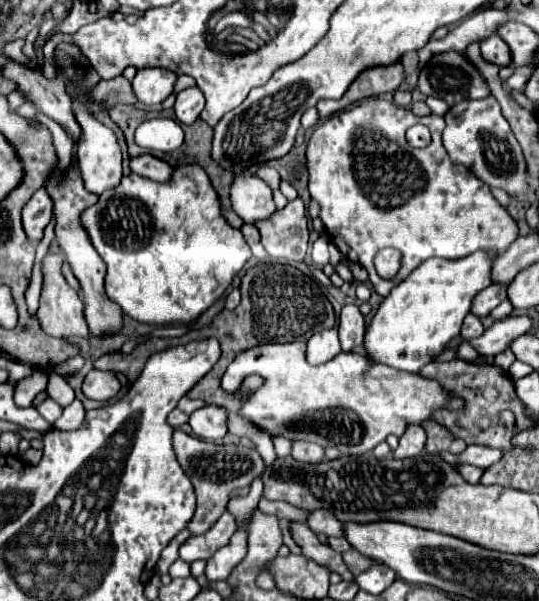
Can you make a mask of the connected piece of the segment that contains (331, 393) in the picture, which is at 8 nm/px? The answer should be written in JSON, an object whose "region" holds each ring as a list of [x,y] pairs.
{"region":[[[273,343],[273,345],[261,345],[251,347],[249,351],[241,351],[235,355],[233,363],[227,367],[221,379],[221,387],[237,395],[241,379],[255,373],[263,377],[263,385],[255,391],[251,391],[243,401],[239,409],[239,417],[255,425],[257,429],[269,433],[271,437],[283,435],[289,441],[313,441],[323,447],[337,447],[343,455],[363,455],[371,449],[375,449],[381,441],[387,439],[387,435],[403,435],[405,427],[409,423],[421,423],[433,415],[435,409],[447,407],[447,409],[461,409],[463,403],[457,397],[451,397],[443,387],[431,379],[423,379],[417,373],[399,371],[381,363],[373,363],[365,355],[357,353],[339,353],[335,359],[323,365],[309,365],[305,359],[305,343]]]}

